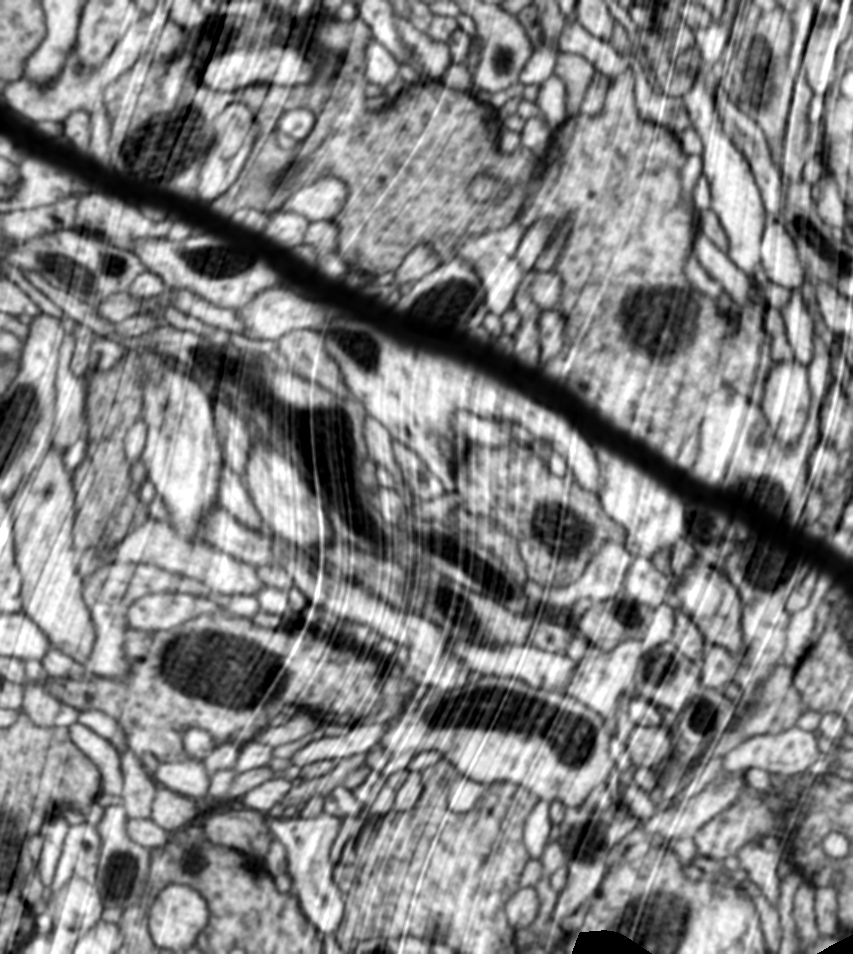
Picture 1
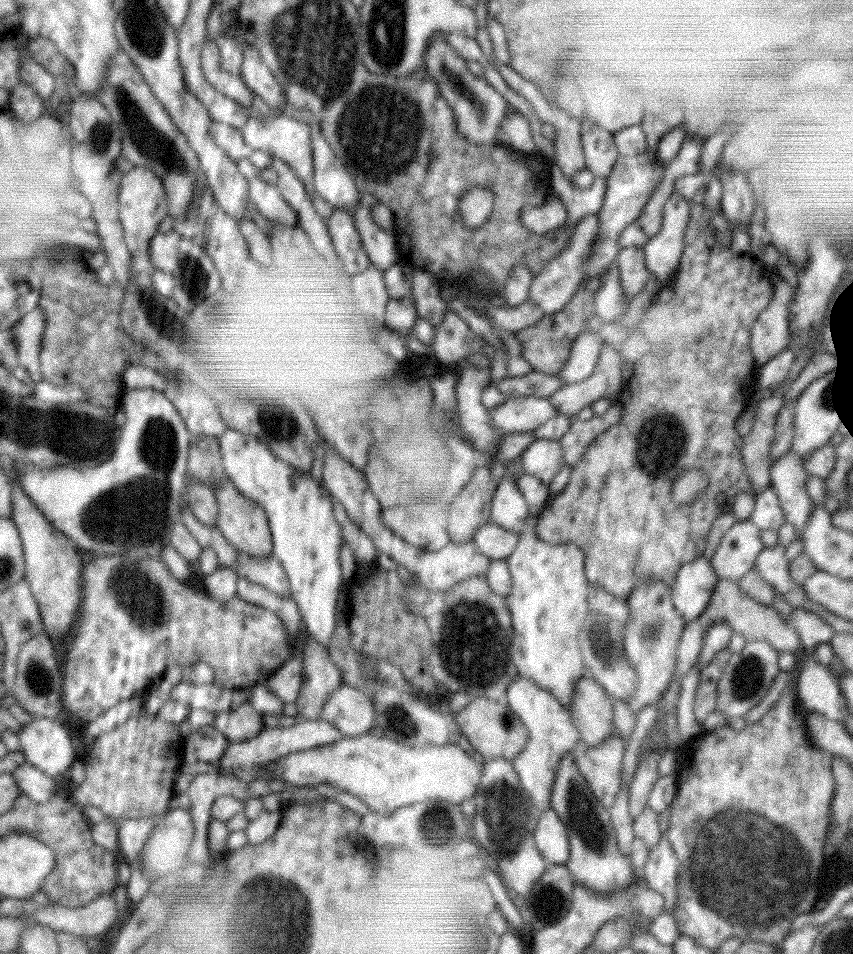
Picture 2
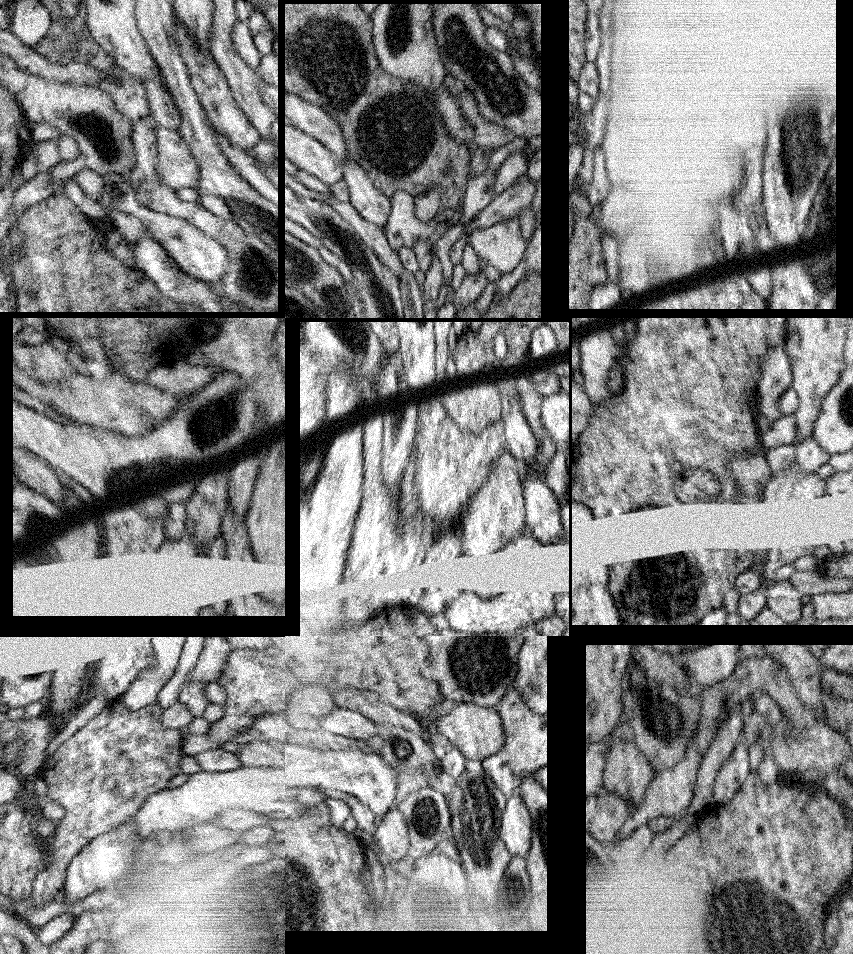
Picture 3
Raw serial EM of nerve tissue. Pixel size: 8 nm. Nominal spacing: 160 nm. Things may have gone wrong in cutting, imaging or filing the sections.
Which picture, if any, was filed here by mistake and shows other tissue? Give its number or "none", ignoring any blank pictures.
none

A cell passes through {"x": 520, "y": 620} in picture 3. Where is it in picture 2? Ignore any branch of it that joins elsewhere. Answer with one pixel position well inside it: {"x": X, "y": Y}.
{"x": 436, "y": 571}

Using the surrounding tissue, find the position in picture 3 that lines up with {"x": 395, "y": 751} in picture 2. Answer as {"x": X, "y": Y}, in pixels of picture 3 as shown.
{"x": 382, "y": 752}

